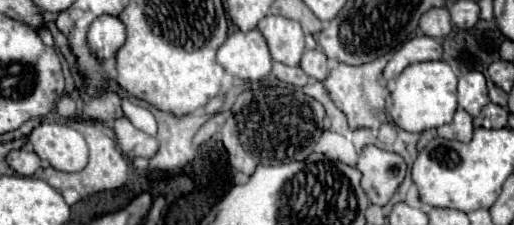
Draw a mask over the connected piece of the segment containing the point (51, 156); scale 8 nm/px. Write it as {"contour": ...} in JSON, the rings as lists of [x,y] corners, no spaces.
{"contour":[[[43,122],[33,128],[27,140],[33,152],[59,172],[79,172],[87,166],[85,138],[65,124]]]}

